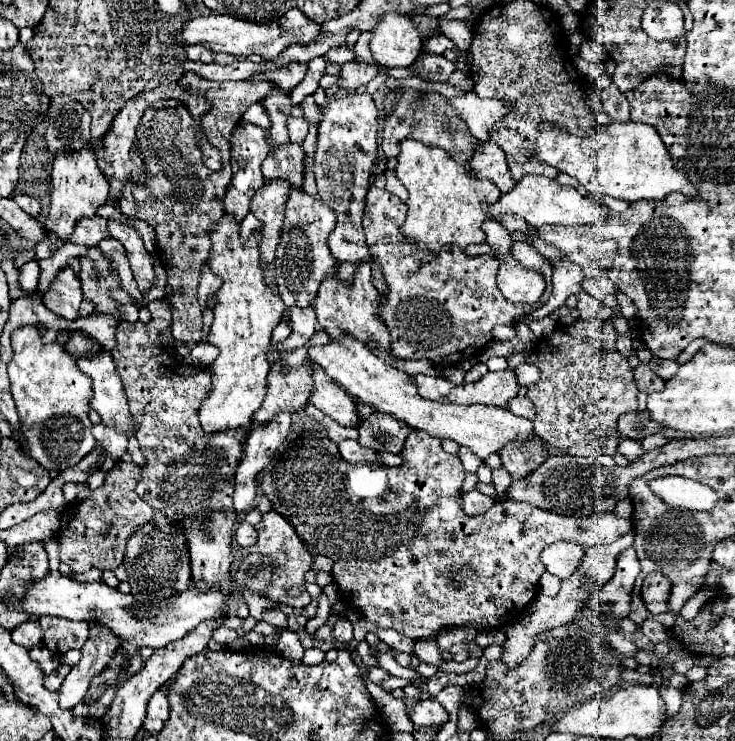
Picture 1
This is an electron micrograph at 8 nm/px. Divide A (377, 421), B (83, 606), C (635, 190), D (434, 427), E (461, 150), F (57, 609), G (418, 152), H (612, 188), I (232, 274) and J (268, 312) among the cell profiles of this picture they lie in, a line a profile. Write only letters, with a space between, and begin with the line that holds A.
A
B F
C H
D
E
G
I J

